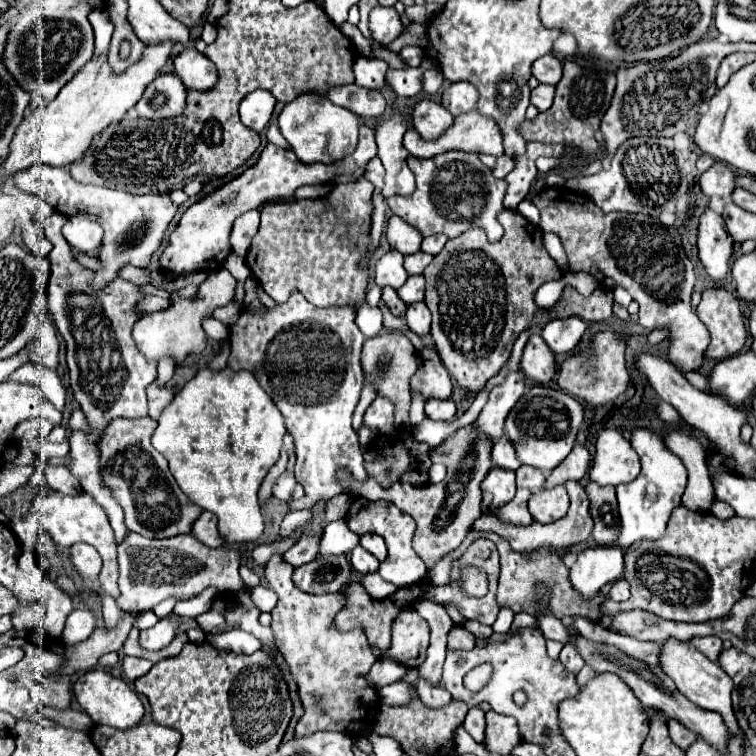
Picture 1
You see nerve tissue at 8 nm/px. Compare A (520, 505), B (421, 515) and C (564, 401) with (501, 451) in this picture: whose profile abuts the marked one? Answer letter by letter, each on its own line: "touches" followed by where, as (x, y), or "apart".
A: apart
B: touches (490, 454)
C: touches (514, 447)

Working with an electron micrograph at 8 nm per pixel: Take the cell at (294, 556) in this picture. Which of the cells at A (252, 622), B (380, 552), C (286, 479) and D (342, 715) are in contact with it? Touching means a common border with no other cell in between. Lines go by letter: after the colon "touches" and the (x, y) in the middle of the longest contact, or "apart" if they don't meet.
A: apart
B: apart
C: apart
D: touches (288, 562)

